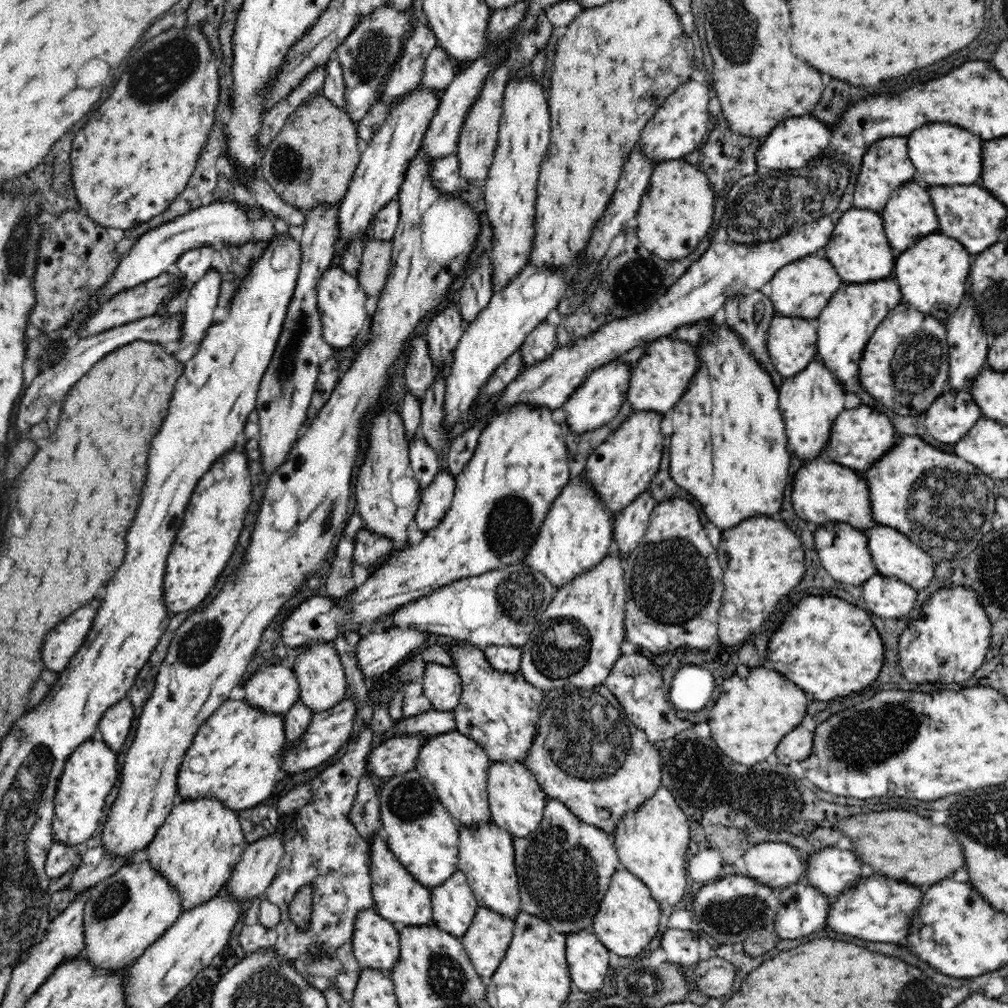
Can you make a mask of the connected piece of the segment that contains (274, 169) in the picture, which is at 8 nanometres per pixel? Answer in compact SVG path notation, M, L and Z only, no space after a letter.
M320 93L307 100L286 118L277 138L265 148L259 176L292 207L305 211L321 205L333 206L339 204L347 194L361 156L358 143L357 124L354 119L346 110L336 107Z

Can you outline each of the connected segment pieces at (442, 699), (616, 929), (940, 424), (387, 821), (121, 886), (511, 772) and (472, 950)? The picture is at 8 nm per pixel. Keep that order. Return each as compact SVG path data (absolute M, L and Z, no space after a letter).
M427 663L420 682L434 710L456 709L460 702L462 682L451 666Z
M620 867L612 874L610 886L593 918L593 933L598 940L618 956L632 958L640 954L658 934L659 902L650 889L631 872Z
M950 390L942 394L922 416L928 432L944 444L958 442L978 419L984 418L970 390Z
M418 771L390 777L379 791L384 839L402 866L422 885L433 889L459 869L460 824L444 808L435 788Z
M134 860L122 865L113 875L102 879L90 888L90 898L84 906L84 949L81 956L90 961L94 969L112 969L114 972L132 965L142 953L155 943L176 921L182 913L180 893L170 885L166 877L158 874L152 863Z
M516 761L491 762L488 770L487 791L491 821L512 835L526 838L542 822L547 795L526 764Z
M480 905L474 920L470 922L466 934L460 939L464 945L465 953L468 958L472 961L476 972L482 977L491 978L496 972L498 964L502 962L504 954L512 940L514 930L514 920L506 916L502 916L493 910L490 910L486 906Z

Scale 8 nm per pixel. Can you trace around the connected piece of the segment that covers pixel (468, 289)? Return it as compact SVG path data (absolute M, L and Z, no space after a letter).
M484 251L476 261L475 268L464 278L460 289L460 312L464 323L472 322L490 302L494 293L490 274L491 257Z

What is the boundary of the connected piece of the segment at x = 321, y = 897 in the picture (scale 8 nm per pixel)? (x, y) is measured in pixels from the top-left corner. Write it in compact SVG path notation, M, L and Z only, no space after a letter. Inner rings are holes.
M369 725L344 747L347 753L339 761L312 780L313 797L296 810L292 822L298 832L284 833L284 856L272 882L262 894L278 906L281 912L279 923L273 928L262 927L258 921L262 896L254 897L250 908L246 909L242 930L238 934L246 954L256 950L273 950L320 992L324 993L333 986L348 1003L352 1002L361 970L352 946L354 922L360 910L375 909L370 877L370 843L358 833L349 817L357 786L365 773L364 762L371 750L372 739L373 728ZM304 885L312 885L313 898L312 916L305 931L288 915L292 898Z

